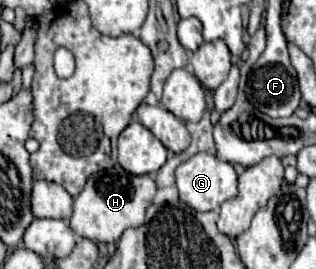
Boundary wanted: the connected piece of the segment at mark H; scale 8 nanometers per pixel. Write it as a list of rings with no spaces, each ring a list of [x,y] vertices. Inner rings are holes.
[[[120,165],[108,171],[92,175],[82,193],[74,199],[74,213],[70,217],[70,227],[74,233],[98,243],[116,243],[128,227],[138,227],[144,221],[144,211],[156,193],[154,179],[150,175],[132,175]]]

